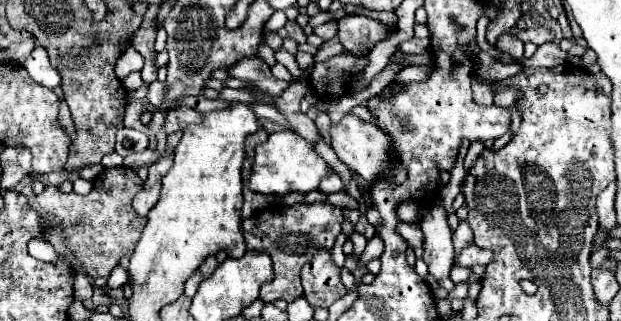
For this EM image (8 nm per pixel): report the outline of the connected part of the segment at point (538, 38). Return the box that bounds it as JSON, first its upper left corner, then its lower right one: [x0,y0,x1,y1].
[510,26,556,46]

